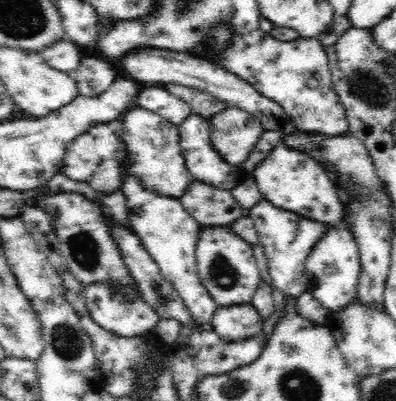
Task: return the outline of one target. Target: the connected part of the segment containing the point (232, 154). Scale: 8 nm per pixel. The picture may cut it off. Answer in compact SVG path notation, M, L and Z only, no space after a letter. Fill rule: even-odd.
M227 107L210 117L210 139L215 150L234 167L240 166L265 132L254 115Z

